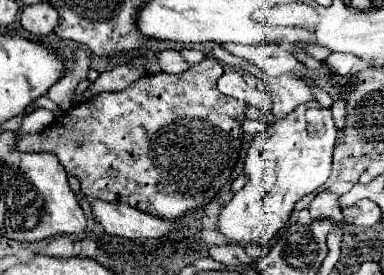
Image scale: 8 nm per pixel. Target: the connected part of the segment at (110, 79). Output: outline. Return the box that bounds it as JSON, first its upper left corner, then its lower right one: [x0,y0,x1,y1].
[81,65,147,101]

